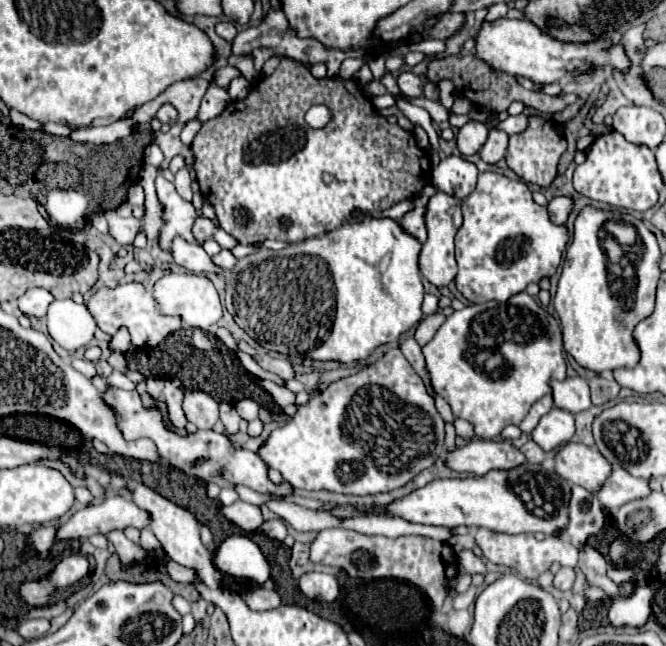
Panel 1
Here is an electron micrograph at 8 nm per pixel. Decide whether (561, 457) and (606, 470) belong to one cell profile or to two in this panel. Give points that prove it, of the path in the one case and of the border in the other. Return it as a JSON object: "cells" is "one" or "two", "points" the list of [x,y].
{"cells":"one","points":[[584,460]]}

